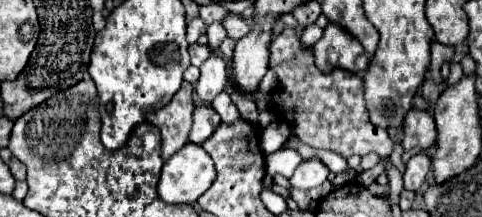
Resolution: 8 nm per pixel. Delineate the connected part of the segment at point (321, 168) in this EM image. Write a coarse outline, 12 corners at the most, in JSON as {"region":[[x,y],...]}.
{"region":[[319,158],[303,160],[291,186],[309,190],[321,186],[329,168]]}

